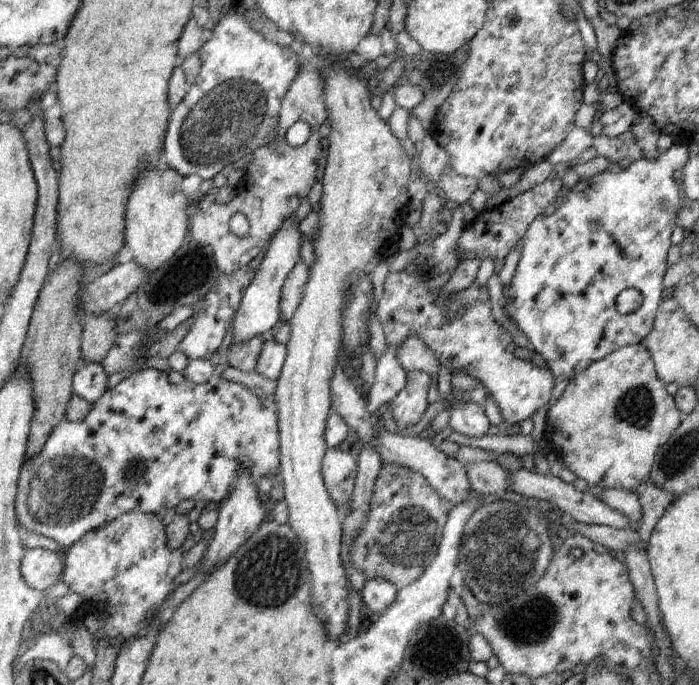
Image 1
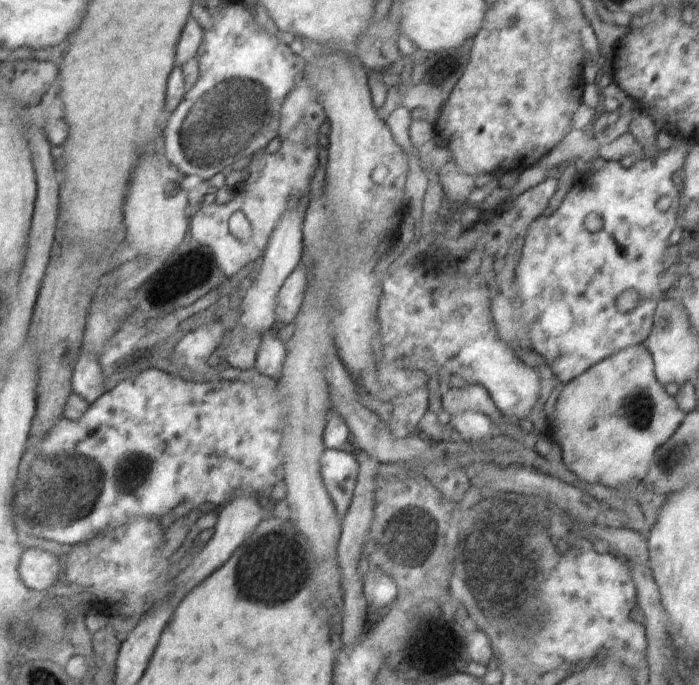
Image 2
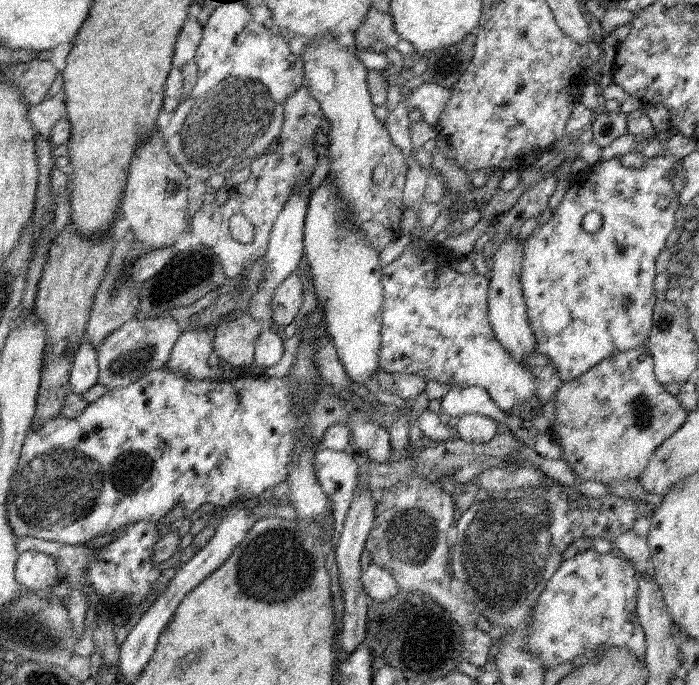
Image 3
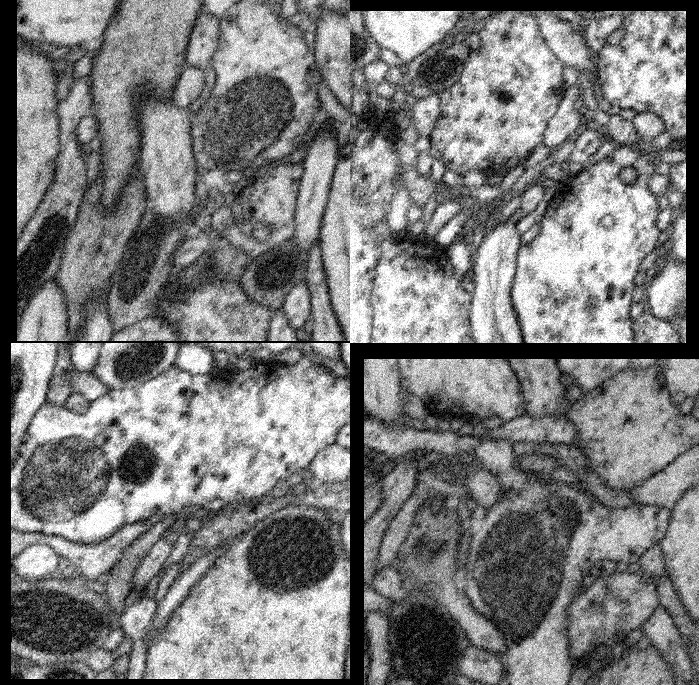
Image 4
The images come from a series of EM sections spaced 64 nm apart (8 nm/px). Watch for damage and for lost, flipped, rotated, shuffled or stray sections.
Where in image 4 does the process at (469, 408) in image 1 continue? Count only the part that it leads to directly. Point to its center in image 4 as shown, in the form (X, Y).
(526, 565)

